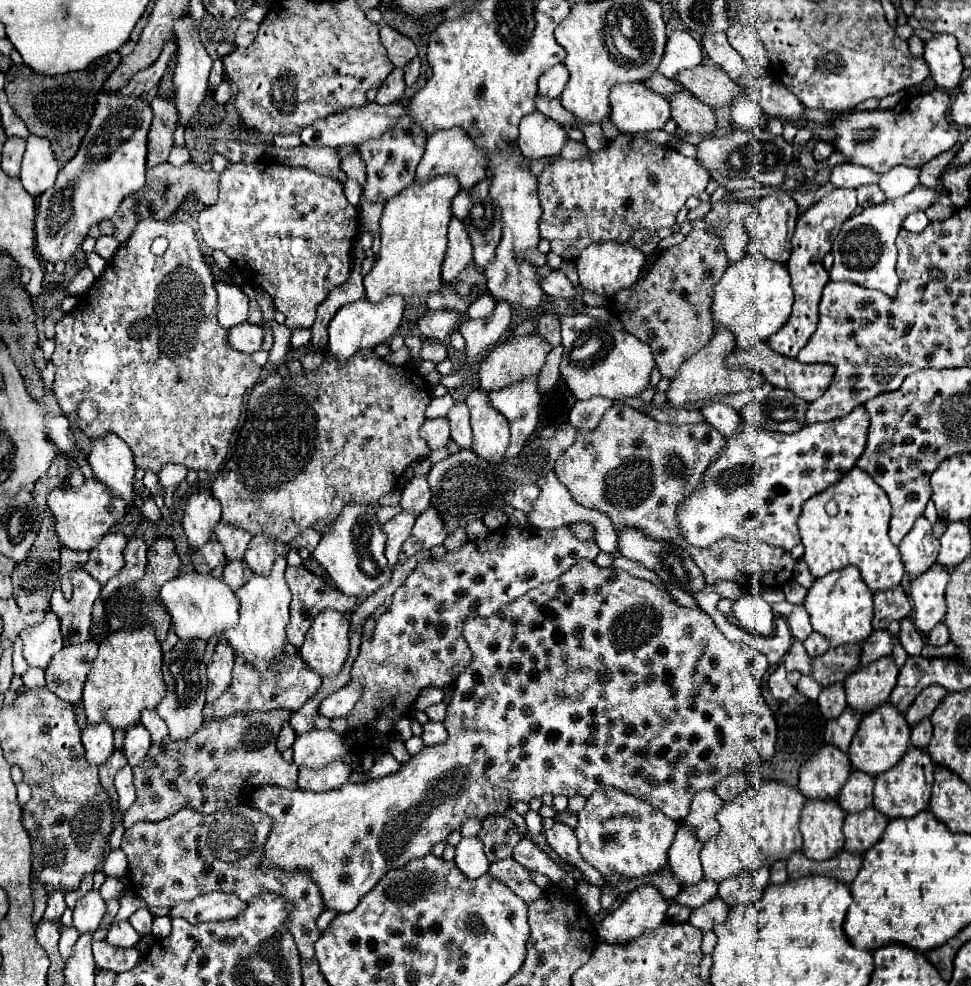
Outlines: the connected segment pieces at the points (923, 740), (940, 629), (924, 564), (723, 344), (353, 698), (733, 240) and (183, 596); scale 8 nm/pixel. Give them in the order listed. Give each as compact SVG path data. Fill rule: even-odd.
M925 717L921 723L917 723L917 725L911 729L911 743L913 743L915 747L927 749L929 741L931 741L931 735L933 735L933 725L931 725L931 719Z
M941 621L931 633L929 633L929 639L927 639L931 645L945 645L949 643L949 629L947 625Z
M923 515L915 521L913 529L905 535L905 539L899 545L905 563L905 573L909 573L911 577L925 573L937 561L937 549L939 541L933 537L931 523Z
M715 327L711 341L697 351L695 355L691 355L681 367L677 377L671 381L669 391L667 391L667 399L671 405L681 407L685 403L697 403L703 399L709 399L713 395L725 395L725 393L739 393L739 391L747 391L747 389L757 389L765 379L761 375L757 375L751 369L739 367L739 369L731 369L725 365L725 357L735 349L735 341L733 335L729 335L727 327Z
M349 681L343 689L329 695L327 699L323 699L323 703L319 707L319 715L327 717L327 719L345 717L355 707L359 697L361 697L361 685L357 685L355 681Z
M721 199L711 205L711 211L705 215L705 223L713 235L723 241L727 257L731 263L739 261L747 249L749 237L745 231L745 219L757 207L751 201L735 201L735 199Z
M179 573L161 587L161 599L171 615L175 633L181 639L209 639L213 633L223 633L227 627L237 625L239 599L233 589L223 581L223 577L213 577L211 573Z

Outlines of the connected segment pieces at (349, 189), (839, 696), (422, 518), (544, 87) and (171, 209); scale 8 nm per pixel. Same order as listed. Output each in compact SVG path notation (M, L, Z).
M347 177L347 181L343 183L343 187L345 187L345 197L357 207L359 199L361 199L361 185L357 181L353 181L353 179Z
M833 683L833 685L827 685L821 689L819 693L819 709L823 713L825 719L835 719L841 715L841 711L847 707L847 701L845 701L845 689L841 683Z
M427 507L415 521L411 537L405 541L405 547L399 553L399 561L415 555L421 549L431 549L435 545L441 545L447 537L445 523L435 507Z
M563 63L551 67L545 75L539 77L539 95L545 97L559 97L569 81L569 71Z
M189 161L181 167L173 167L169 163L149 167L145 187L139 189L135 195L125 197L123 203L119 205L117 213L99 223L101 235L111 235L111 237L117 237L121 243L125 243L131 237L131 233L139 221L143 221L143 219L169 221L173 217L173 213L179 209L179 205L189 195L197 195L199 203L203 203L203 205L213 205L217 201L217 171L205 171L199 165L195 165L193 161Z

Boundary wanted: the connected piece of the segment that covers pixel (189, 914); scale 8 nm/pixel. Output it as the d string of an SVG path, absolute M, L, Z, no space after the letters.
M207 893L199 895L191 901L177 903L171 907L169 917L183 917L189 923L203 923L203 921L219 921L219 919L233 919L245 909L245 903L239 897L223 895L223 893Z

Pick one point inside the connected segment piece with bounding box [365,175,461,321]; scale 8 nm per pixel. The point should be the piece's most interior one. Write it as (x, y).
(414, 223)

